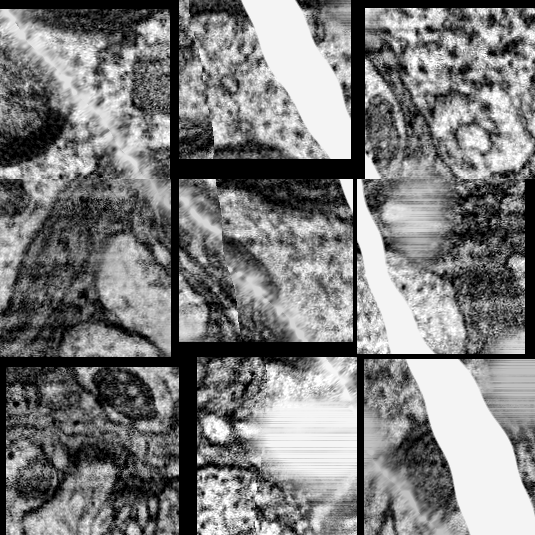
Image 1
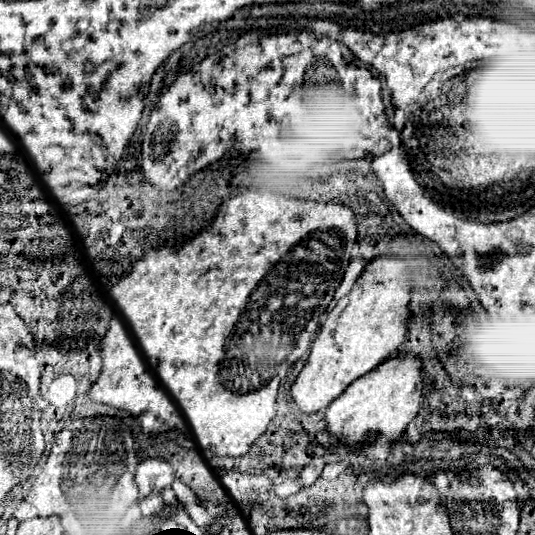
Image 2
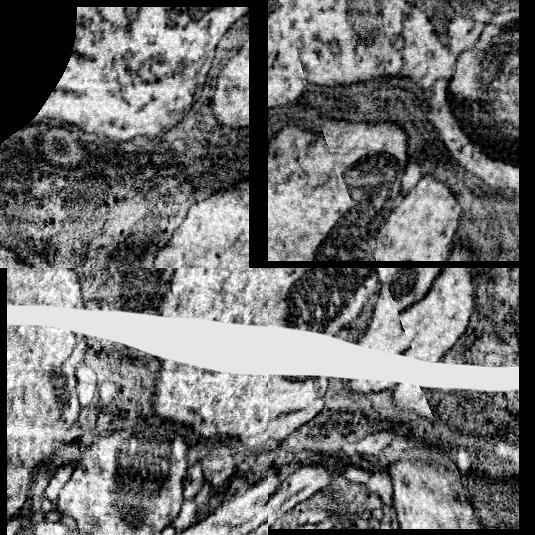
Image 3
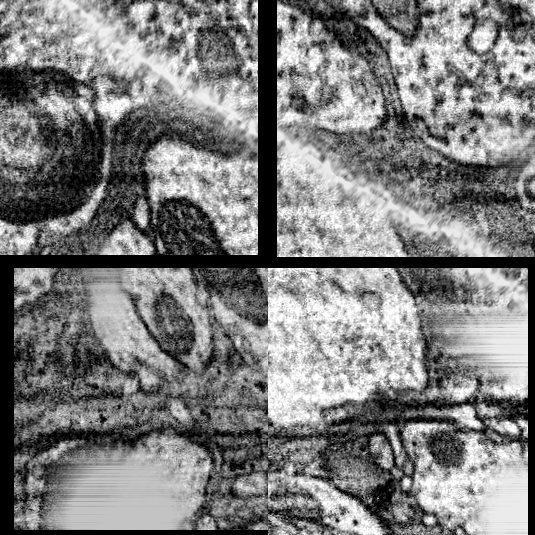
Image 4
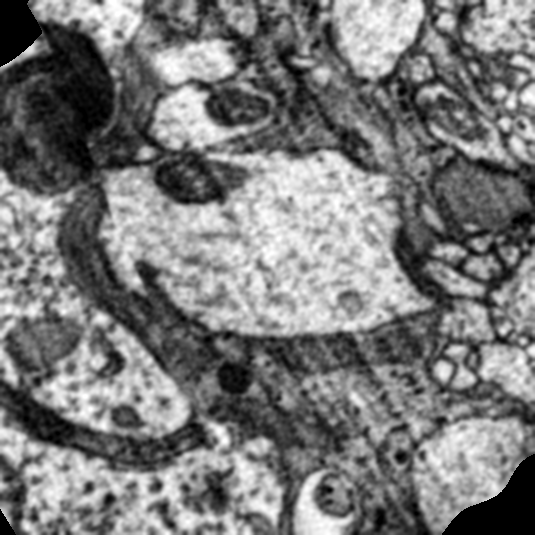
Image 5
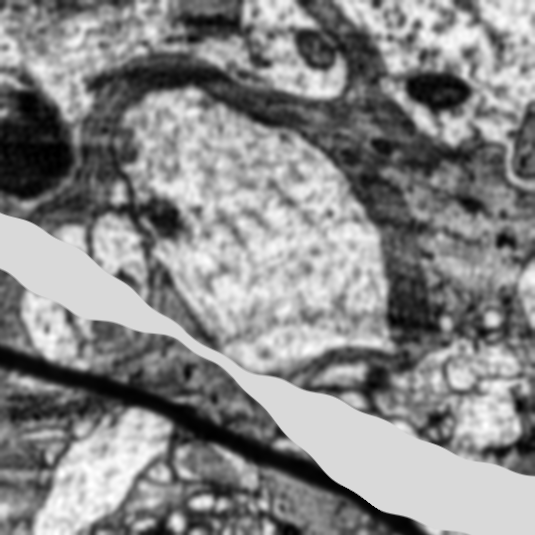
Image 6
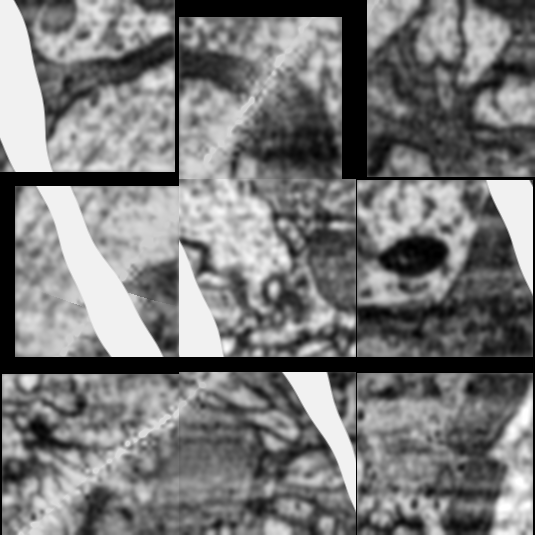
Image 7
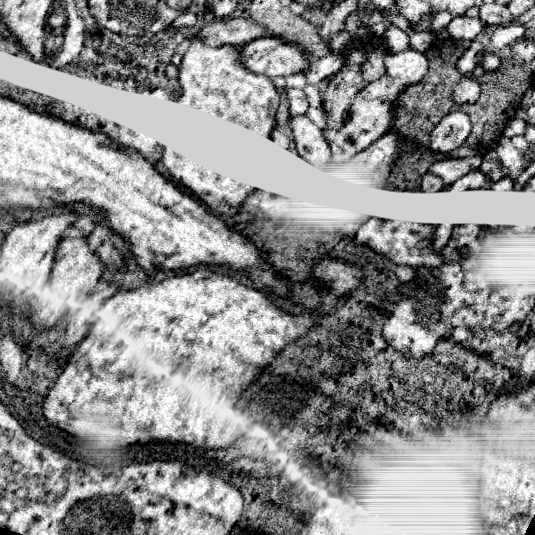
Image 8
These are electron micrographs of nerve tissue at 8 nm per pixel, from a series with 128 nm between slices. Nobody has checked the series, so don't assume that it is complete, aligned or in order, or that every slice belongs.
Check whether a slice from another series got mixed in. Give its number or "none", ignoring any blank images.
none

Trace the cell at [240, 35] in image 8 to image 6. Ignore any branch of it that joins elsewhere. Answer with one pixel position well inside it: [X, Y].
[160, 472]

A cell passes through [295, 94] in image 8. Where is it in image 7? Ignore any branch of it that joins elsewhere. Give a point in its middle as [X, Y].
[285, 426]

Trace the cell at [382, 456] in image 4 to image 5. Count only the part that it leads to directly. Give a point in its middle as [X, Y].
[481, 242]

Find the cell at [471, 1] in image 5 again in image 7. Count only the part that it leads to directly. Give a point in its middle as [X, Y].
[341, 265]

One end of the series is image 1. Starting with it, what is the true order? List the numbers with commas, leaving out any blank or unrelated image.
1, 2, 3, 4, 5, 6, 7, 8

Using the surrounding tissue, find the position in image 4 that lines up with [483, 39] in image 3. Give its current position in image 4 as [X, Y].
[83, 87]

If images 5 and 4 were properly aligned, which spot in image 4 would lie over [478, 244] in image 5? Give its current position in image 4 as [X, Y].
[389, 438]

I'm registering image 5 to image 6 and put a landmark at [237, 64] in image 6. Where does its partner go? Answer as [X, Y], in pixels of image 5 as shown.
[95, 337]

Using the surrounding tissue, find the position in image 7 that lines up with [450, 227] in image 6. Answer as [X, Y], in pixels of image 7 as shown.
[409, 427]

